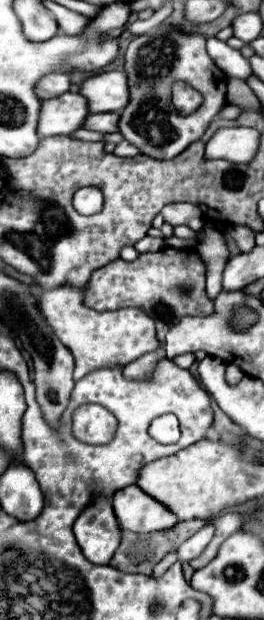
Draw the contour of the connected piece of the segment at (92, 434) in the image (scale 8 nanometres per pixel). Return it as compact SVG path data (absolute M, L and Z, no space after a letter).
M84 405L74 413L74 437L82 443L110 443L116 433L116 417L94 405Z

